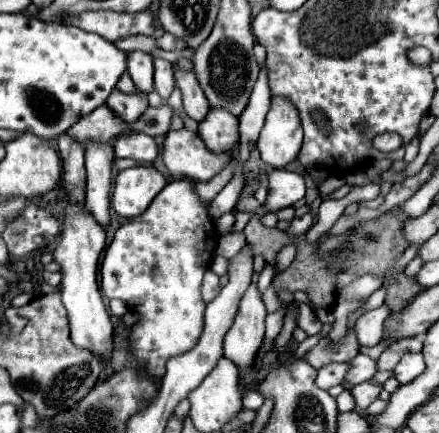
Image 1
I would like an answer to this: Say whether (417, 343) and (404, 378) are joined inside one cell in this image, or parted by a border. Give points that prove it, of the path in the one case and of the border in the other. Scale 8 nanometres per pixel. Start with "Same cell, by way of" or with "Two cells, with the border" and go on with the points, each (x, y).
Two cells, with the border (392, 371), (394, 370), (394, 367), (397, 366), (397, 364), (401, 361), (401, 358), (405, 354), (422, 353)

